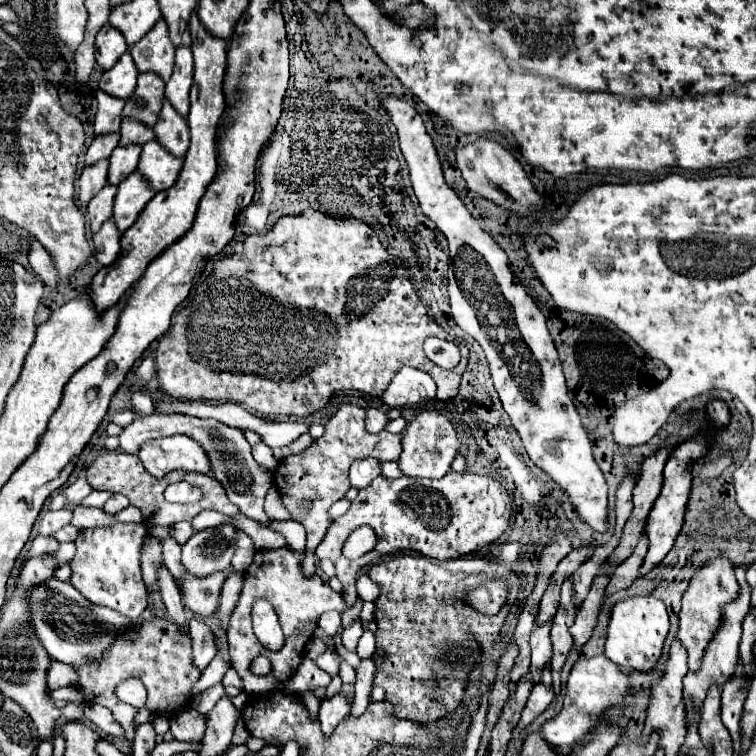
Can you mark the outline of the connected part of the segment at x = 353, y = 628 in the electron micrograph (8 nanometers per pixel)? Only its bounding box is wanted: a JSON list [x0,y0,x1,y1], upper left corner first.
[341,619,363,651]

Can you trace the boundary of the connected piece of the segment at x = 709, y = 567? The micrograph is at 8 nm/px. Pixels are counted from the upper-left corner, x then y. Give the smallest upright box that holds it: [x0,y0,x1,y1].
[677,555,741,671]

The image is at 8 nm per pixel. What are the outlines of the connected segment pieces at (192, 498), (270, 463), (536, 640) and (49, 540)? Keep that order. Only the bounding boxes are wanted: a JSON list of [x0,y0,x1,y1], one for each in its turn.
[[164,482,202,503],[253,443,277,471],[531,623,551,675],[31,535,59,555]]

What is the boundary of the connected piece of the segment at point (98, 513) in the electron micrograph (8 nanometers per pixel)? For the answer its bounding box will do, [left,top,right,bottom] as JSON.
[71,507,115,531]

